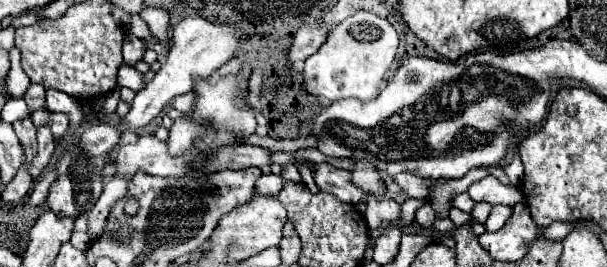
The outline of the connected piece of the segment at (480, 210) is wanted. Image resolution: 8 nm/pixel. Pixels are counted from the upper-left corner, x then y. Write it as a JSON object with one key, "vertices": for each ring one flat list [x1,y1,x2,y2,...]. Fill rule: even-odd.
{"vertices":[[478,202,476,206,474,206,474,210,472,210,472,216,474,216,474,220,478,220,478,222,486,222,486,218,488,218,488,214,490,214,490,210,492,210,492,204,488,204,488,202]]}

